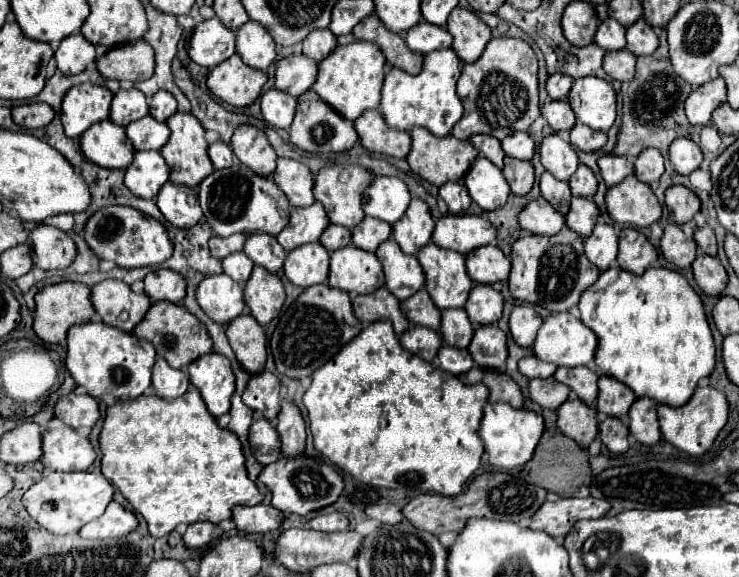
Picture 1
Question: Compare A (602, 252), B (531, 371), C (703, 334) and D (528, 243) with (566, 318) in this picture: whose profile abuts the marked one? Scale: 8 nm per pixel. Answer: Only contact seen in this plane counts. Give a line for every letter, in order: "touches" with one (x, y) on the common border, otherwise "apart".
A: apart
B: touches (544, 360)
C: touches (589, 328)
D: touches (564, 311)

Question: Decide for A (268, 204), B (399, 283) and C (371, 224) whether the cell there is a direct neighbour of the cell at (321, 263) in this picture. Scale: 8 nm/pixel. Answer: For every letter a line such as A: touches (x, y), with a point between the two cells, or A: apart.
A: apart
B: apart
C: apart

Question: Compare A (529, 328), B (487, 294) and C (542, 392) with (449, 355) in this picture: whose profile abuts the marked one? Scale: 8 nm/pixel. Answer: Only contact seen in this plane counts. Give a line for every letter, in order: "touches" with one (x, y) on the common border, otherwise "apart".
A: apart
B: apart
C: apart

